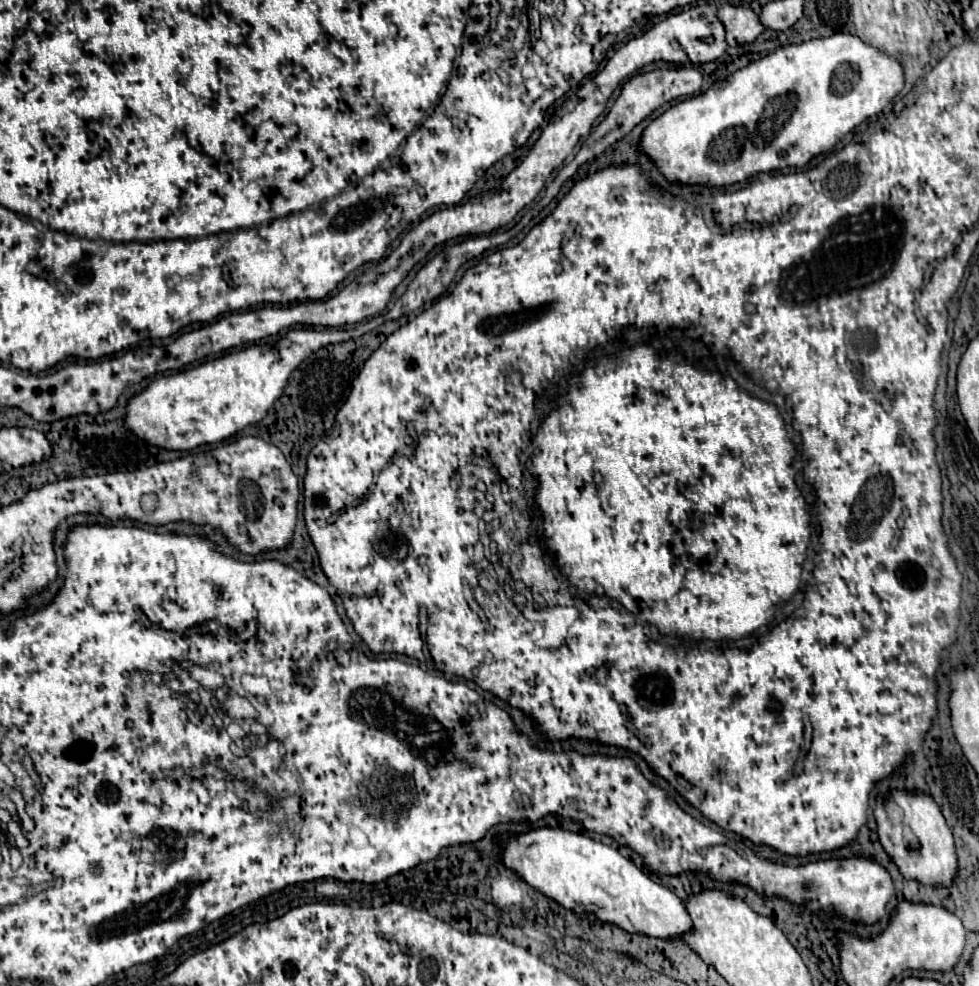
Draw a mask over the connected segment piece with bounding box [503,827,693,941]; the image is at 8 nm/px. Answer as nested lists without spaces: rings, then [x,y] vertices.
[[[549,827],[533,829],[507,839],[503,863],[561,907],[575,913],[593,913],[601,923],[617,925],[627,933],[671,941],[693,929],[691,915],[675,893],[651,881],[617,849],[593,841],[587,835]]]

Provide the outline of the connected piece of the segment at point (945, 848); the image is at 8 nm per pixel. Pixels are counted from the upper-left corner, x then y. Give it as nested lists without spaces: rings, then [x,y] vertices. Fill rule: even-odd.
[[[893,791],[889,797],[877,799],[875,819],[883,849],[905,879],[913,879],[927,887],[951,887],[955,883],[959,861],[955,857],[953,833],[947,827],[933,797]]]

